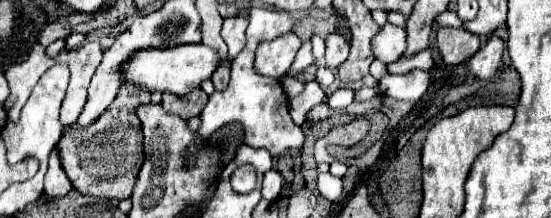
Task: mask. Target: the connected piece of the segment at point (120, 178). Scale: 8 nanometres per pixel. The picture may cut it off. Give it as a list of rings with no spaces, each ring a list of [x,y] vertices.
[[[121,86],[113,104],[101,114],[101,118],[87,126],[87,130],[75,130],[75,126],[63,130],[59,156],[73,188],[77,188],[81,194],[97,198],[131,198],[137,174],[145,158],[143,128],[137,116],[137,108],[149,100],[151,94],[147,94],[145,90],[143,94],[139,94],[139,90],[127,90],[127,86]]]

